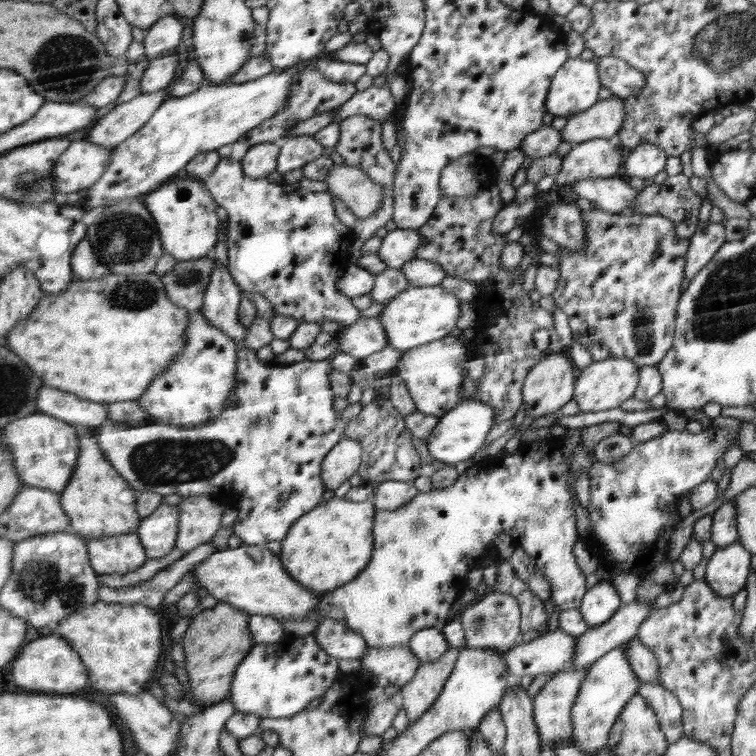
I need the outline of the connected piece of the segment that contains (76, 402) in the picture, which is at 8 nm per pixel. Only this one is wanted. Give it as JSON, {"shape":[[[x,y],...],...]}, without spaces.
{"shape":[[[42,386],[36,398],[36,412],[42,412],[77,426],[97,427],[106,420],[106,403],[82,399],[70,392]]]}

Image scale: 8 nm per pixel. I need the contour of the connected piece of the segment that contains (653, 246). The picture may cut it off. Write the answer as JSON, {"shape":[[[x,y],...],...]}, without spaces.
{"shape":[[[579,197],[574,201],[583,211],[587,224],[587,246],[582,251],[562,249],[558,287],[552,298],[568,316],[572,342],[581,344],[591,353],[594,362],[610,358],[628,358],[638,367],[656,367],[672,348],[676,304],[680,284],[684,280],[689,240],[678,239],[676,224],[661,215],[612,214],[598,209],[590,200]]]}

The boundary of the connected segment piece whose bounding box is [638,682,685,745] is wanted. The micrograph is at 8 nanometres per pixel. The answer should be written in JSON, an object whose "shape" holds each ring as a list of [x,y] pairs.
{"shape":[[[640,682],[638,694],[654,710],[668,744],[680,741],[685,737],[683,712],[680,700],[673,692],[656,682]]]}

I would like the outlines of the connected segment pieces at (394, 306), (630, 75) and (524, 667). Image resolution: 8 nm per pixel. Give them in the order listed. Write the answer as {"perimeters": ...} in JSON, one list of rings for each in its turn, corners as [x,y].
{"perimeters":[[[[440,285],[412,287],[398,294],[396,298],[392,298],[390,302],[384,304],[382,314],[378,319],[382,321],[384,329],[386,329],[386,337],[388,337],[388,346],[394,346],[397,350],[405,353],[418,346],[429,345],[429,342],[440,340],[456,328],[456,322],[460,318],[460,298],[454,296],[452,292],[448,292]]],[[[604,56],[598,62],[602,87],[610,89],[614,96],[628,97],[636,95],[646,86],[646,75],[637,68],[630,66],[625,60],[616,56]]],[[[558,628],[504,651],[502,661],[508,665],[508,674],[517,678],[538,674],[552,676],[572,668],[574,654],[576,637]]]]}

